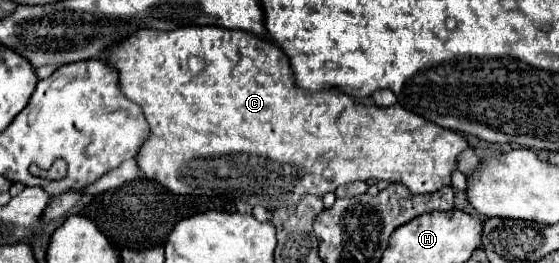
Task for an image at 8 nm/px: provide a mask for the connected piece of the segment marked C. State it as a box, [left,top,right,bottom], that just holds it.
[106,25,468,211]

